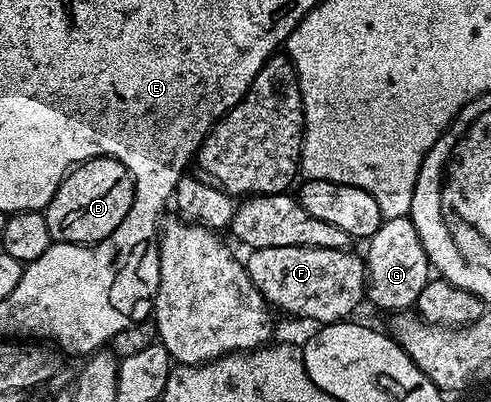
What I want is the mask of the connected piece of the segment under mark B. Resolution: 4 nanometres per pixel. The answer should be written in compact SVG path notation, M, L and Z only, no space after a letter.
M109 156L83 160L65 176L54 198L43 209L53 241L62 244L97 244L129 219L136 203L136 177Z

